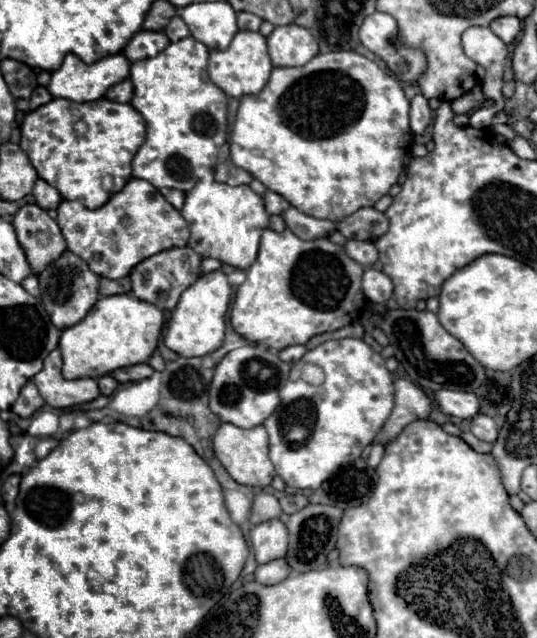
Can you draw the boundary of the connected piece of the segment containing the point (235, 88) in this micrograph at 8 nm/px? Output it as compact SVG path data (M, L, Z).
M237 32L227 50L213 50L209 56L209 78L229 98L243 98L243 94L259 94L271 76L273 64L269 60L265 38L259 32Z

